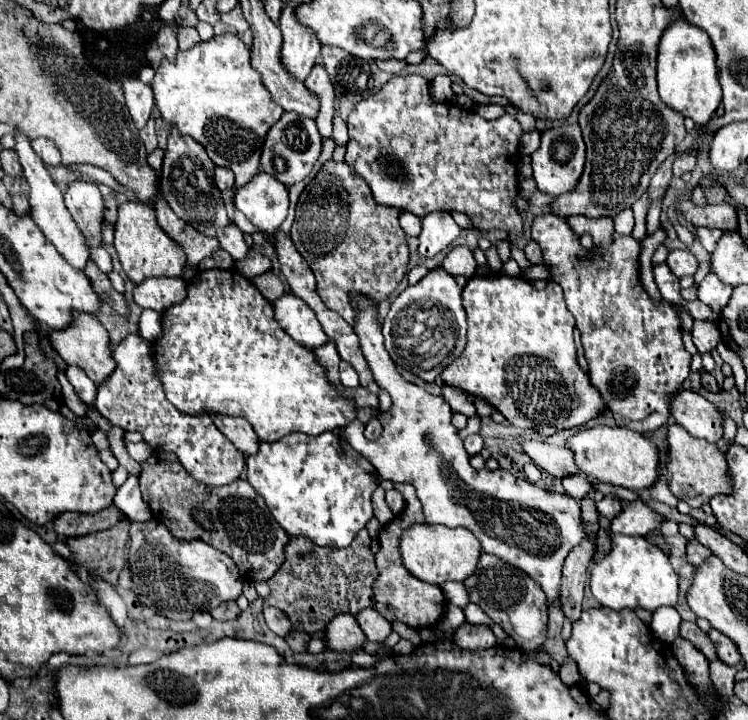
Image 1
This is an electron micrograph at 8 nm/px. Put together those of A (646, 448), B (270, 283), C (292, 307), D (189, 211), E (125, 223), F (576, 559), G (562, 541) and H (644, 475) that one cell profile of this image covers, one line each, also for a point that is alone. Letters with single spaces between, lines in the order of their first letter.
A H
B
C
D
E
F
G

